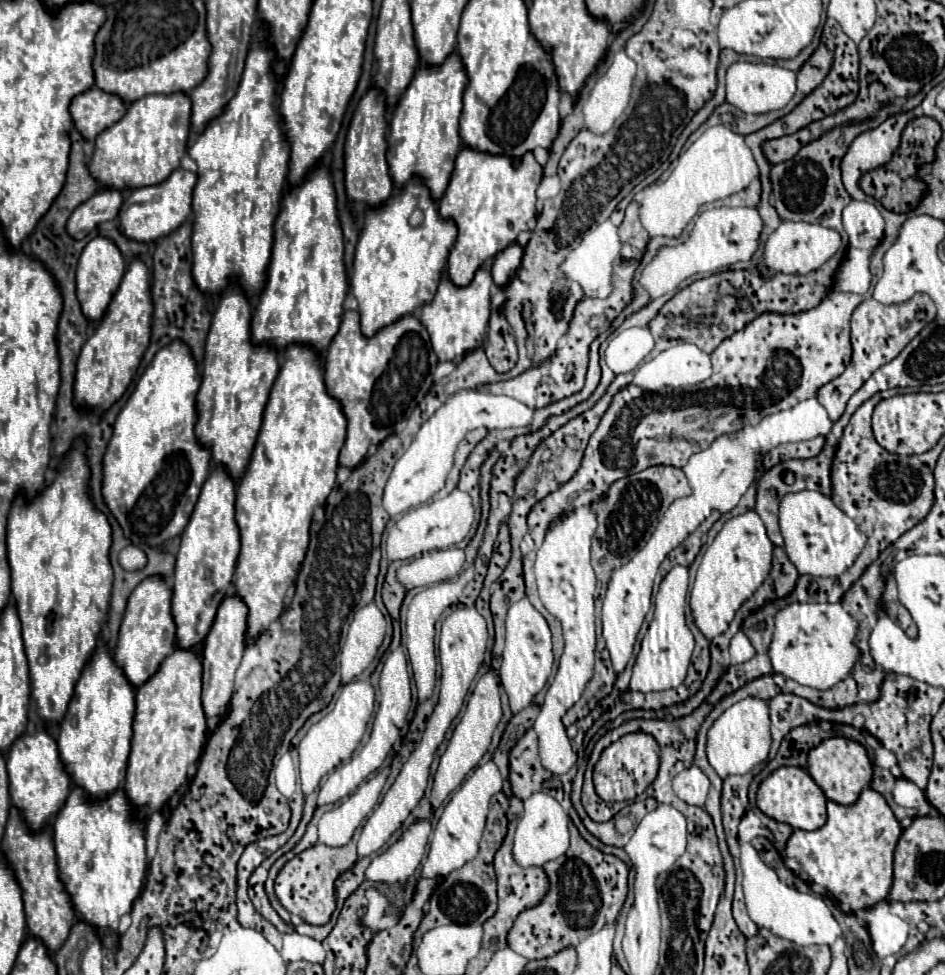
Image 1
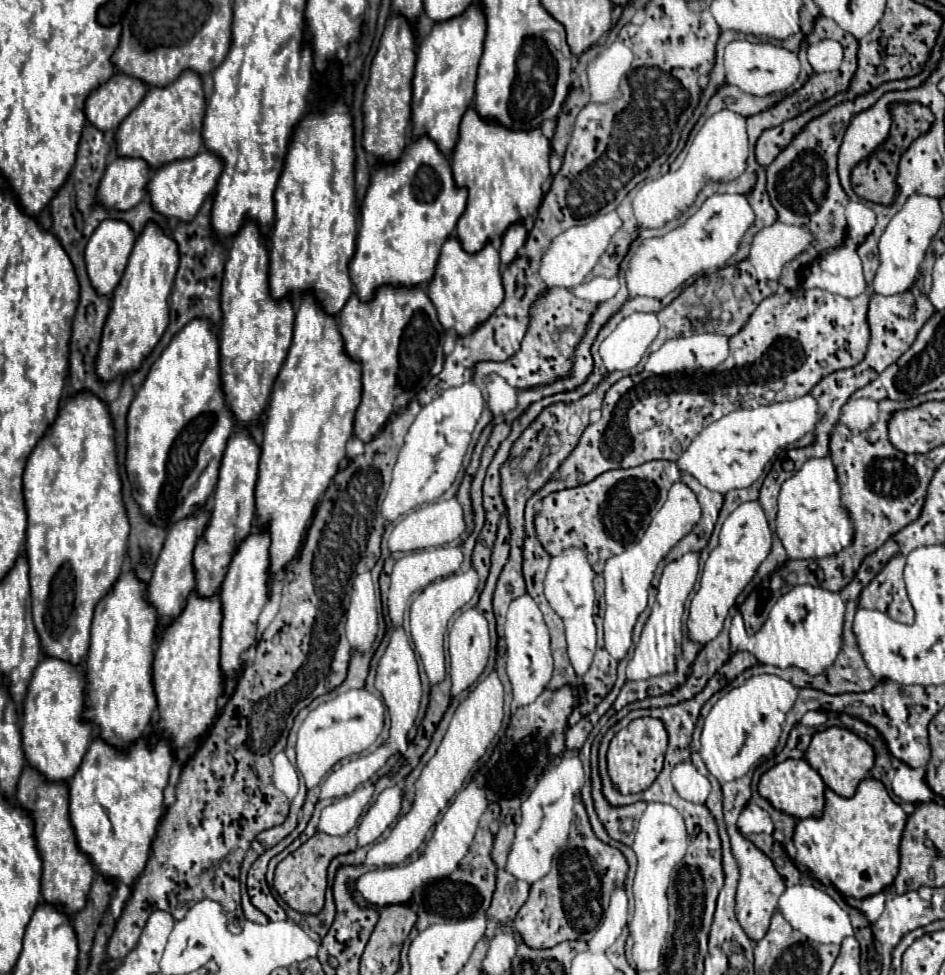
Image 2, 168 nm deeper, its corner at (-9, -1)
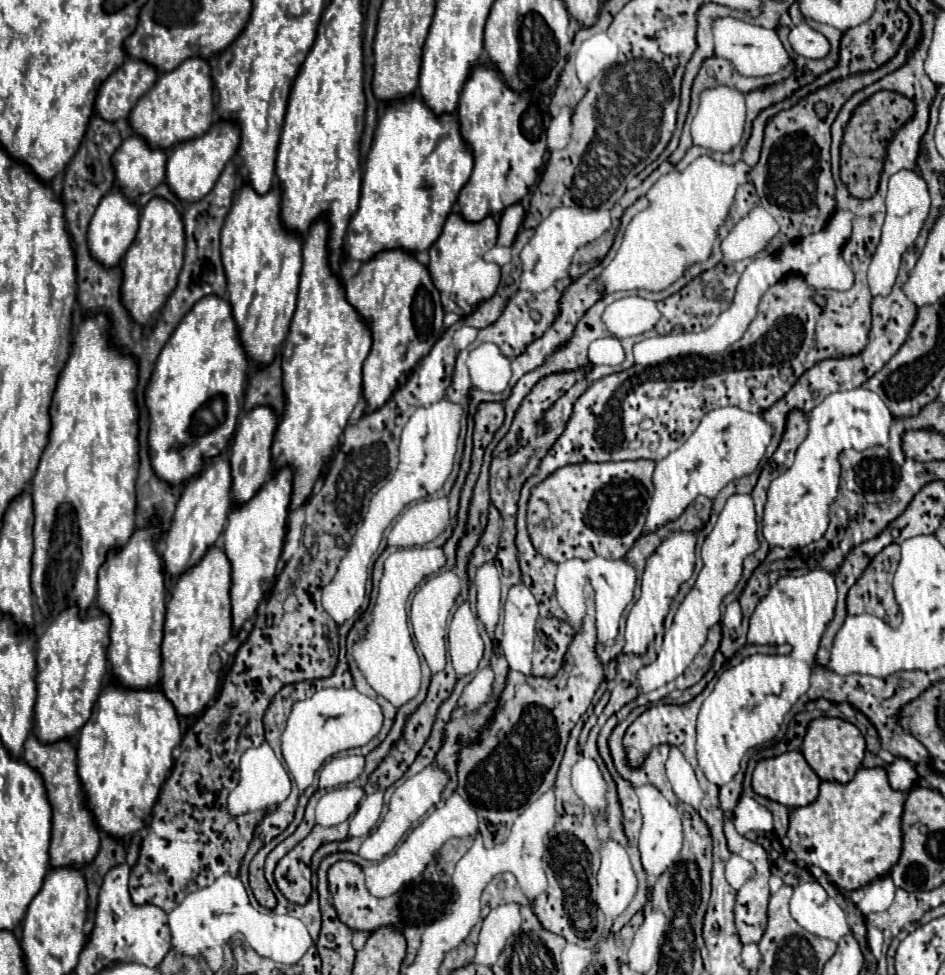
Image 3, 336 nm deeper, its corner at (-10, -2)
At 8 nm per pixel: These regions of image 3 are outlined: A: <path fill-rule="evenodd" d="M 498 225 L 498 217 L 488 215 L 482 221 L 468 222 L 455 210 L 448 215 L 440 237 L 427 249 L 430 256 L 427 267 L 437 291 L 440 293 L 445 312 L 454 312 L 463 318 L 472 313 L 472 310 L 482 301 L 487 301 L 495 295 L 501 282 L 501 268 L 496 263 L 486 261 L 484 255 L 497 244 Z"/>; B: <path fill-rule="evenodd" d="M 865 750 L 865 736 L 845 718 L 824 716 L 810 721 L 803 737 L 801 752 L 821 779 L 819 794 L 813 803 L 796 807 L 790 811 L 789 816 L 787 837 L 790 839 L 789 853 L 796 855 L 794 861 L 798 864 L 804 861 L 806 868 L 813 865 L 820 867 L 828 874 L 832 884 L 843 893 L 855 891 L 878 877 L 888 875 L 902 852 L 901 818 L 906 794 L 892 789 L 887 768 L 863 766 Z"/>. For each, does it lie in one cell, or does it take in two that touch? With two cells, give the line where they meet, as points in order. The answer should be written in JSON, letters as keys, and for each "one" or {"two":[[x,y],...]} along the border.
{"A":"one","B":{"two":[[862,765],[853,774],[852,778],[846,782],[835,780],[821,781]]}}

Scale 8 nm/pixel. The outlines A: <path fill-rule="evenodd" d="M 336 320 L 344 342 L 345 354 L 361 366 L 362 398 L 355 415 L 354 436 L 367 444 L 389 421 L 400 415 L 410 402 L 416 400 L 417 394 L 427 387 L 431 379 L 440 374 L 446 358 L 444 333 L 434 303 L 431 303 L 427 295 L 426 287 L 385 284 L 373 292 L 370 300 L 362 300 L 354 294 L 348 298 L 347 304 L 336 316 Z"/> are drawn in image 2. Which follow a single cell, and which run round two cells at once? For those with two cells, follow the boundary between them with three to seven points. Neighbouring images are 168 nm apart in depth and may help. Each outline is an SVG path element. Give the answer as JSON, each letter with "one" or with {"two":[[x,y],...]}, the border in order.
{"A":"one"}

